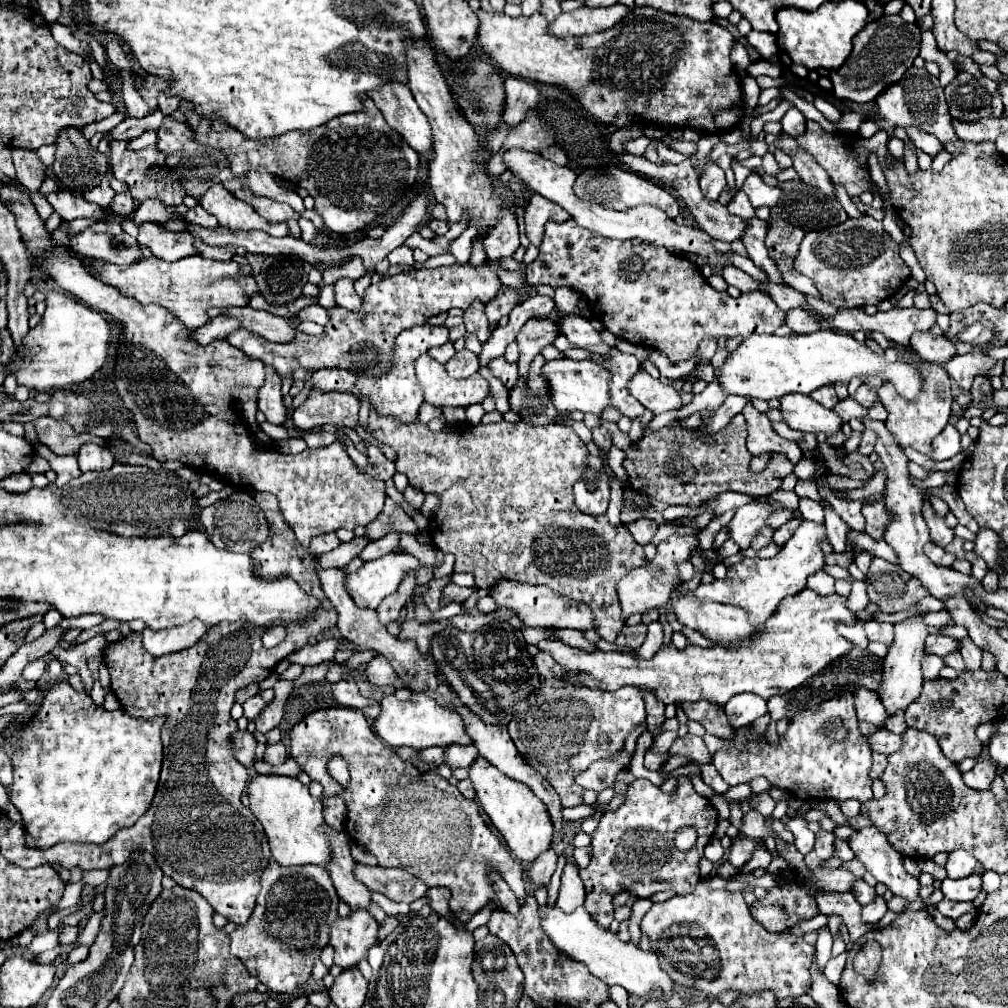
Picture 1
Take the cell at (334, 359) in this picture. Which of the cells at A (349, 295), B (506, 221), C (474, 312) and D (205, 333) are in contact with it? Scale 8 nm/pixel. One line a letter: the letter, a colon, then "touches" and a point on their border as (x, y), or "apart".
A: touches (351, 310)
B: touches (490, 269)
C: touches (473, 303)
D: touches (233, 331)

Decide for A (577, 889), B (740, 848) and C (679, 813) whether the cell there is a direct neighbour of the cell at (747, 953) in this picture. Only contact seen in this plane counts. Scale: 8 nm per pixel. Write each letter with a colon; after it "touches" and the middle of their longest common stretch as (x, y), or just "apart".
A: apart
B: apart
C: touches (688, 892)

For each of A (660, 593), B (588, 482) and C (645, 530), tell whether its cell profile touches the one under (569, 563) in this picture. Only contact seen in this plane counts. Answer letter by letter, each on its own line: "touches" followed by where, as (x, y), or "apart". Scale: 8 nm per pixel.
A: touches (617, 591)
B: touches (575, 501)
C: touches (633, 536)

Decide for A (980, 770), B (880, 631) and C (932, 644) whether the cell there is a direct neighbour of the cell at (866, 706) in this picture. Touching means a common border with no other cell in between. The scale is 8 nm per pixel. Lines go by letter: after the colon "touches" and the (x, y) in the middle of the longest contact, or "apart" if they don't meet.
A: apart
B: apart
C: apart

